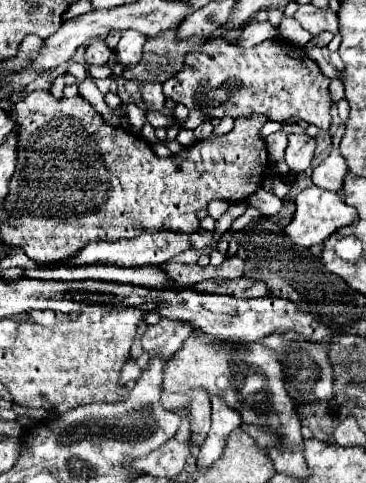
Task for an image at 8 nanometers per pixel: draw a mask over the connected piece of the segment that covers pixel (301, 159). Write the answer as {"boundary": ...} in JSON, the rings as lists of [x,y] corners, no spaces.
{"boundary":[[[289,134],[289,146],[285,152],[285,162],[297,174],[305,172],[311,166],[313,152],[317,148],[317,140],[309,134]]]}

